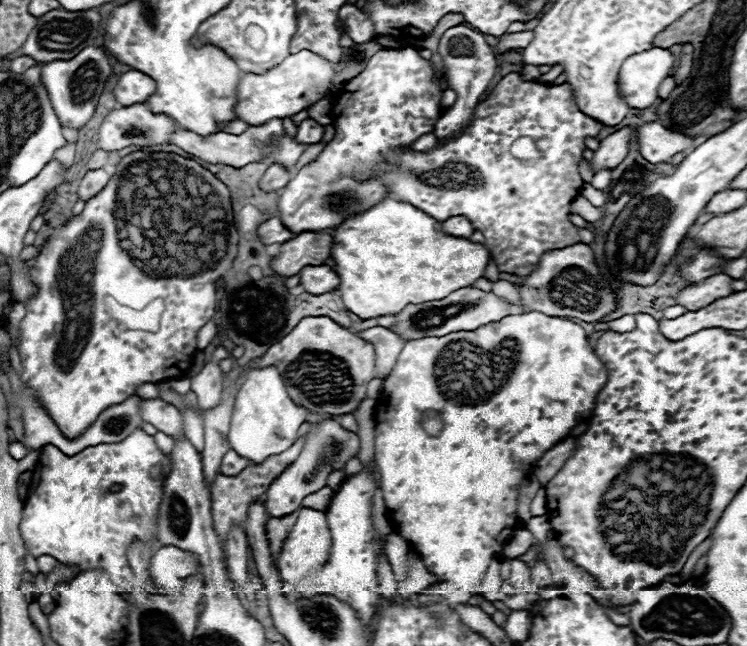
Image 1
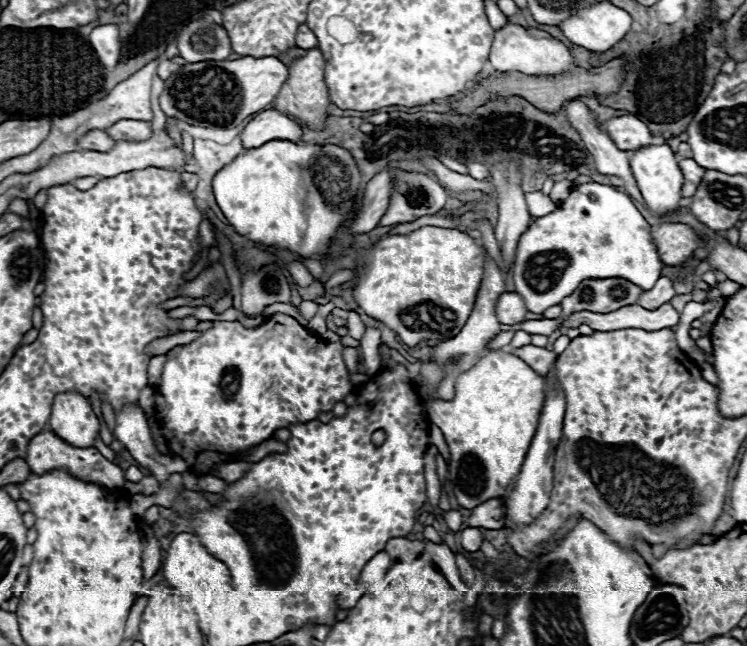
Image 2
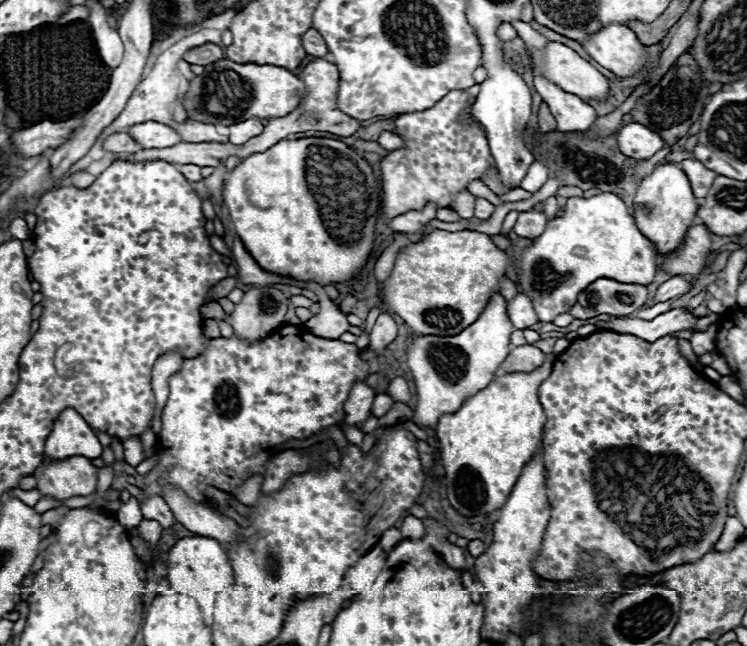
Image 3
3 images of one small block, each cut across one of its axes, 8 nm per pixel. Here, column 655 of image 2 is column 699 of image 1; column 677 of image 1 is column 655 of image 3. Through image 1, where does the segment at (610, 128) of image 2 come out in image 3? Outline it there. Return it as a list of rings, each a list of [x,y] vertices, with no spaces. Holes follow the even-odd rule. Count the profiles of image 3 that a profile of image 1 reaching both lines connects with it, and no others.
[[[634,122],[618,130],[618,146],[630,158],[648,160],[664,148],[664,140],[656,132],[650,132],[644,124]]]

